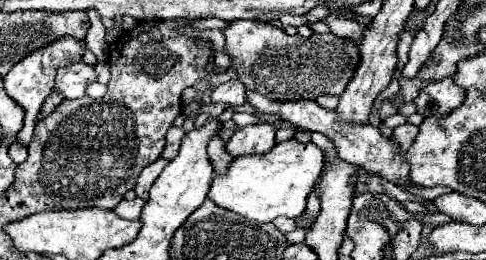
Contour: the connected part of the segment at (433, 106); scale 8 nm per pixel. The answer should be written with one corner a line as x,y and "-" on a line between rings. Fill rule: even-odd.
445,77
427,83
413,101
417,105
417,113
421,113
423,117
443,115
465,101
465,91
455,85
451,77

